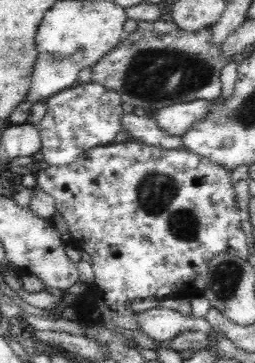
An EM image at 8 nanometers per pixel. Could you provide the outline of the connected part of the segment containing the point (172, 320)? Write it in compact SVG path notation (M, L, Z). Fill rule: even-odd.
M158 306L135 313L135 321L143 334L157 341L169 341L187 330L199 330L208 335L216 330L205 317L191 317L177 310Z

